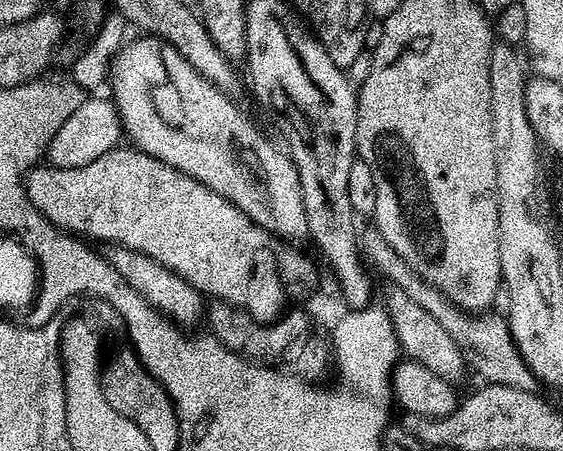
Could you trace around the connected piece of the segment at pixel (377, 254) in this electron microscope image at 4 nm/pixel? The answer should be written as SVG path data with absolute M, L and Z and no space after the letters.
M369 229L366 235L364 232L363 251L370 260L373 258L377 262L378 269L393 282L394 288L407 293L407 297L411 301L415 301L421 309L427 309L427 313L431 313L431 317L435 317L435 321L439 321L439 325L443 325L443 329L447 329L451 339L459 345L459 349L465 355L466 364L472 370L474 367L485 378L482 380L486 384L498 383L507 385L511 389L523 389L524 391L530 390L534 386L533 372L525 364L511 337L509 321L504 314L470 313L455 306L448 297L439 293L439 289L422 281L411 269L411 265L407 265L407 261L403 261L403 257L399 257L399 253L395 253L395 249L391 249L389 242L376 229Z

